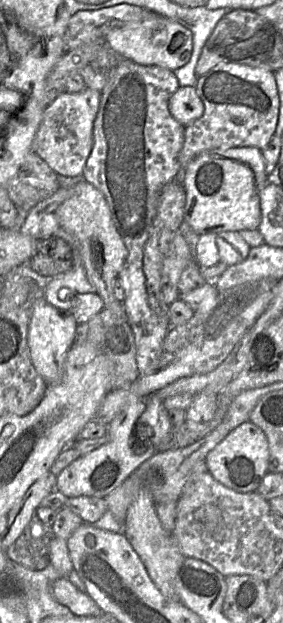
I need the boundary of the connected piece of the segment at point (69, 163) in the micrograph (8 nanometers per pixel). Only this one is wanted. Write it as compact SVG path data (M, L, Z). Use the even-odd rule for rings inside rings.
M85 88L81 92L64 92L44 110L31 150L58 175L82 176L93 147L93 126L99 109L100 92Z

